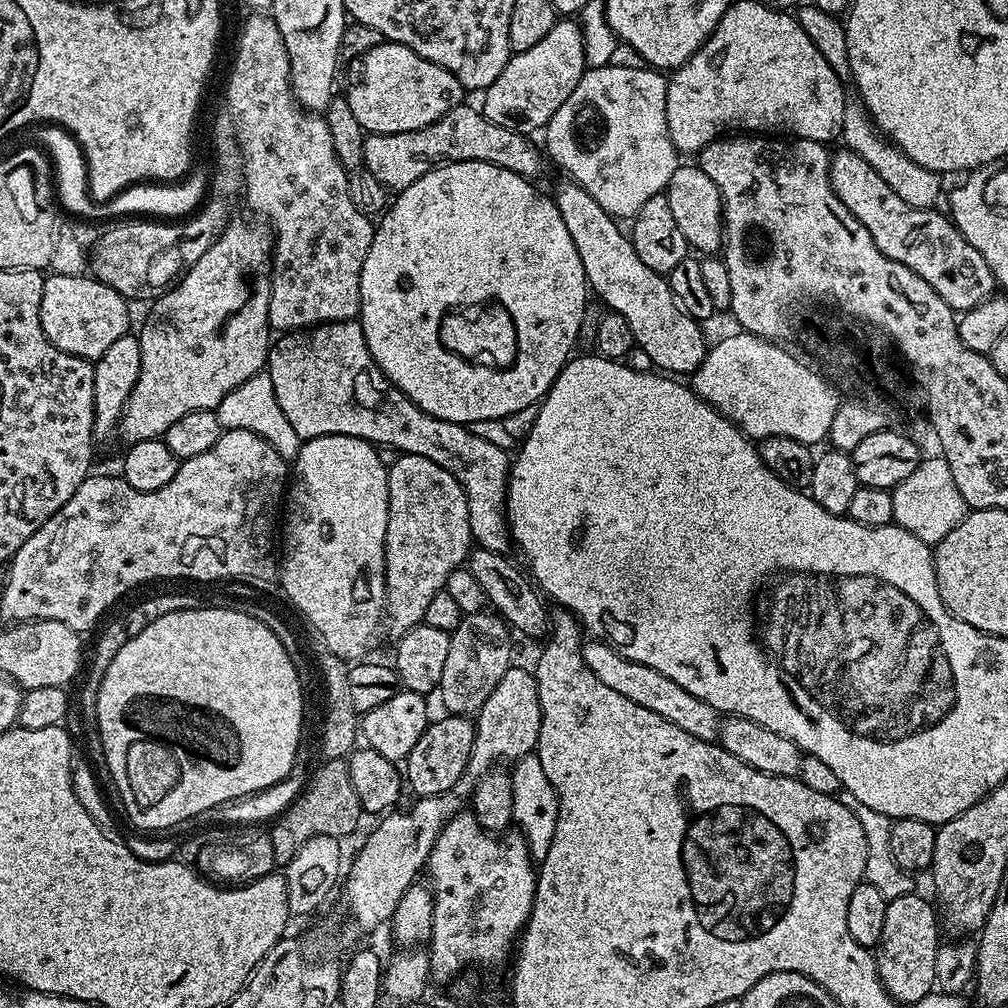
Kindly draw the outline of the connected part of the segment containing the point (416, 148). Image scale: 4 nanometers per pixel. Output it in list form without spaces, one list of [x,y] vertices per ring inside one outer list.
[[[462,102],[442,114],[438,122],[422,126],[422,130],[406,130],[402,134],[373,132],[365,135],[364,167],[392,194],[406,190],[406,186],[414,186],[414,182],[418,182],[418,178],[430,170],[458,162],[486,162],[536,182],[544,172],[546,156],[541,145],[536,145],[532,140],[535,139],[523,132],[506,130],[506,126],[490,122],[479,107],[467,108],[467,103]]]

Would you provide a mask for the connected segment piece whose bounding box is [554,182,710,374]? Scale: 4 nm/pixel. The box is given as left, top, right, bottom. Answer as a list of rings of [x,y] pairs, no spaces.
[[[571,182],[560,184],[556,188],[554,211],[560,215],[560,220],[566,222],[566,230],[570,238],[574,238],[574,246],[578,250],[578,258],[582,258],[582,270],[586,270],[589,289],[605,305],[605,309],[622,314],[626,318],[626,326],[630,326],[630,334],[634,344],[650,354],[653,365],[668,374],[691,374],[696,367],[704,361],[704,356],[710,347],[709,341],[704,341],[704,332],[701,321],[694,319],[689,312],[681,308],[680,303],[674,298],[667,279],[661,273],[650,270],[642,258],[638,258],[638,250],[634,250],[631,239],[619,228],[617,221],[582,186]]]

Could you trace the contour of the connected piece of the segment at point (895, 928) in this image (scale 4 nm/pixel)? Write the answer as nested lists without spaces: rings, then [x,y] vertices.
[[[916,895],[888,901],[886,926],[882,926],[882,938],[874,952],[882,986],[902,1006],[914,1006],[936,988],[934,958],[938,958],[942,943],[940,928],[936,925],[937,909]]]

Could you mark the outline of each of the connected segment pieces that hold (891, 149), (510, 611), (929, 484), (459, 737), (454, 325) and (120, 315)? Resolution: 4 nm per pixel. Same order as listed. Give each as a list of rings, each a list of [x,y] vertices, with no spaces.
[[[852,94],[845,99],[839,139],[842,141],[843,147],[858,154],[858,158],[866,158],[866,162],[870,162],[870,166],[874,166],[874,170],[878,170],[878,175],[885,180],[886,186],[890,186],[890,190],[894,190],[894,194],[898,194],[898,198],[902,198],[902,202],[919,208],[937,207],[936,199],[940,196],[941,173],[926,170],[926,166],[918,166],[918,162],[914,162],[914,158],[910,158],[902,149],[889,142],[884,133],[873,124],[872,117],[865,112],[864,101],[860,99],[859,95]]]
[[[476,546],[468,554],[466,567],[470,574],[474,574],[474,582],[478,582],[478,586],[482,586],[485,601],[495,609],[509,629],[516,631],[517,628],[524,636],[542,635],[541,637],[543,637],[550,628],[549,609],[547,607],[544,609],[543,602],[545,603],[545,601],[535,583],[523,571],[520,573],[507,560],[508,558],[505,553]]]
[[[935,454],[929,458],[921,459],[920,465],[896,488],[891,489],[894,498],[893,524],[902,530],[910,530],[914,538],[935,546],[962,522],[966,515],[966,505],[958,485],[954,483],[954,474],[950,474],[950,466],[944,461],[943,455]]]
[[[441,715],[441,720],[433,719],[428,728],[418,738],[414,750],[410,750],[407,760],[403,761],[402,772],[406,784],[416,791],[417,797],[437,796],[454,786],[458,778],[467,772],[470,762],[470,750],[474,750],[476,725],[469,717]]]
[[[480,296],[480,300],[460,300],[460,304],[448,304],[444,312],[440,312],[440,320],[436,320],[436,337],[448,352],[465,358],[471,352],[489,352],[482,363],[488,368],[507,368],[516,361],[516,339],[518,330],[502,302],[492,296]]]
[[[70,274],[45,275],[42,286],[42,330],[46,338],[58,350],[74,354],[83,360],[96,361],[106,354],[106,349],[114,341],[129,335],[129,301],[118,290],[106,286],[91,274],[71,276]]]

